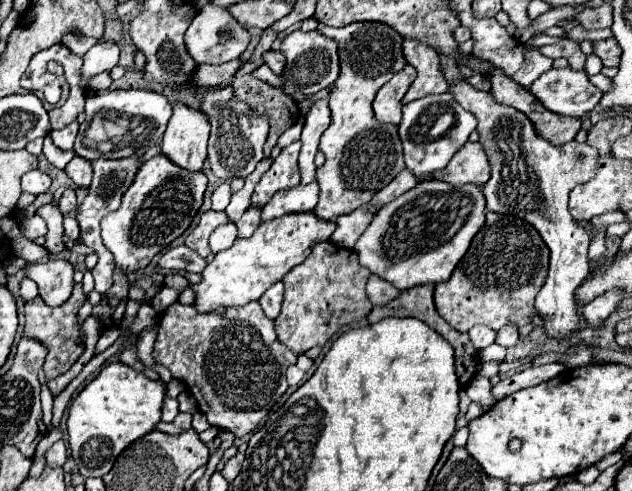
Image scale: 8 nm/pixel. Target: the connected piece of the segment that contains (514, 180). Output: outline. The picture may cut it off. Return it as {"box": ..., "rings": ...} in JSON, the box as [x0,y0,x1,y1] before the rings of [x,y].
{"box":[449,80,597,342],"rings":[[[465,80],[453,84],[449,92],[467,112],[477,118],[479,142],[483,144],[483,150],[487,152],[493,168],[489,182],[483,186],[487,210],[521,216],[535,226],[551,250],[549,276],[535,298],[535,308],[543,318],[543,330],[549,338],[559,342],[569,340],[581,330],[573,292],[589,276],[591,270],[587,258],[589,232],[581,228],[569,214],[567,198],[573,186],[595,176],[597,150],[579,142],[567,142],[559,148],[549,144],[535,134],[533,124],[523,112],[511,106],[501,106],[491,96],[491,92],[479,92]]]}

